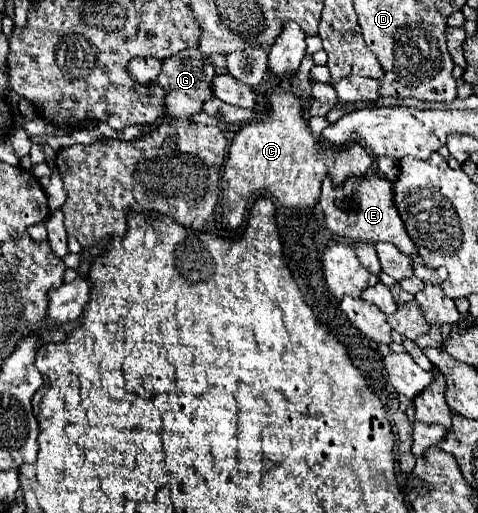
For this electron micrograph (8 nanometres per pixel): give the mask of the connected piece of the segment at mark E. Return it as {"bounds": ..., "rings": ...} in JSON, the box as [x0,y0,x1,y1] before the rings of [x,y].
{"bounds":[319,173,417,257],"rings":[[[369,173],[359,181],[355,177],[349,177],[349,181],[345,181],[339,187],[333,187],[331,179],[327,177],[323,181],[319,205],[323,209],[325,223],[327,223],[331,233],[345,237],[345,239],[351,239],[355,243],[377,245],[381,241],[387,241],[387,243],[393,243],[397,249],[401,249],[409,257],[417,255],[417,247],[409,239],[405,225],[403,225],[403,221],[401,221],[401,217],[393,205],[391,181],[387,181],[385,177],[379,177],[375,173]]]}

